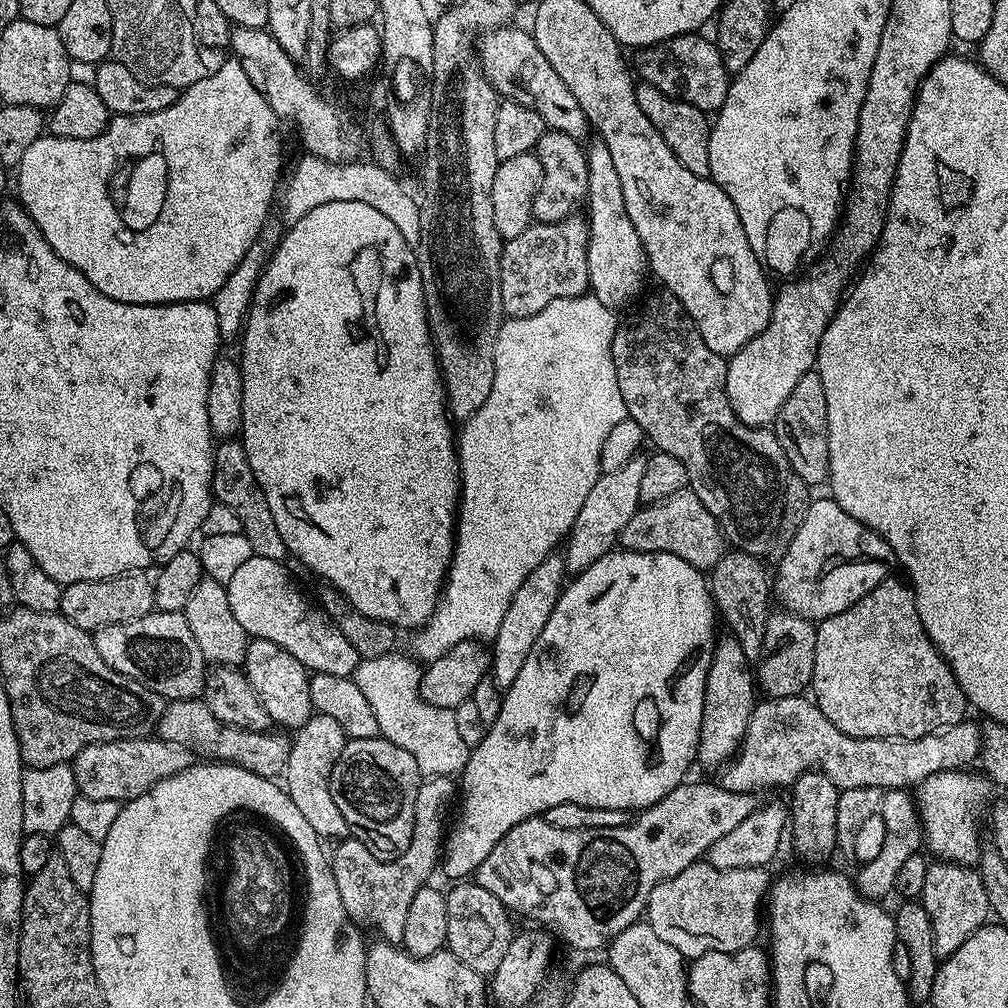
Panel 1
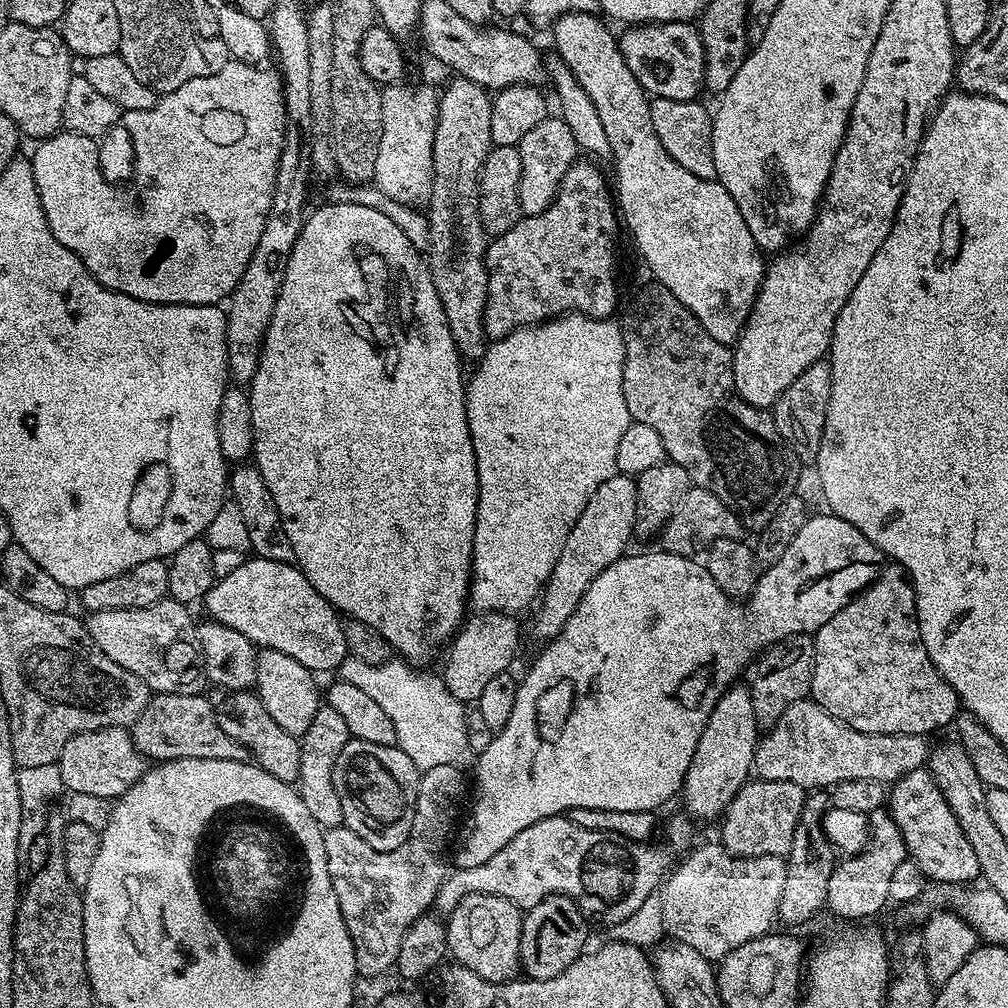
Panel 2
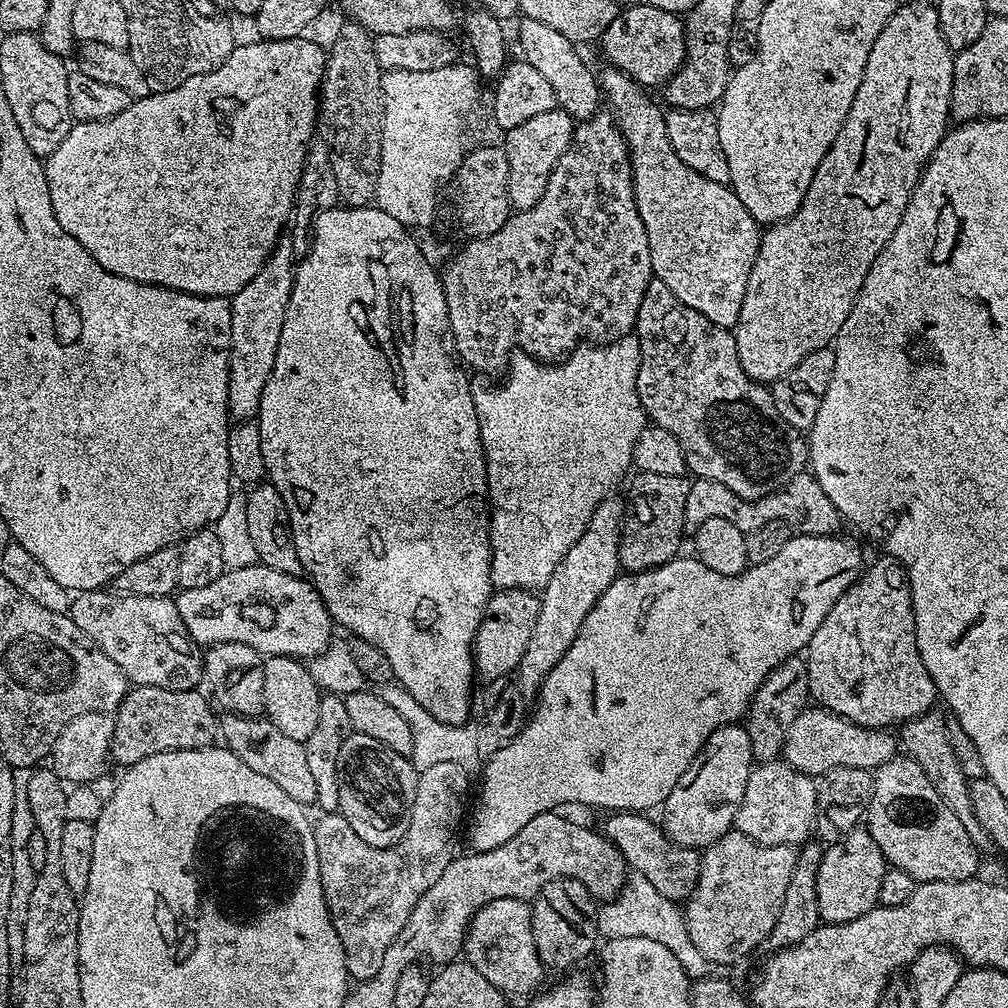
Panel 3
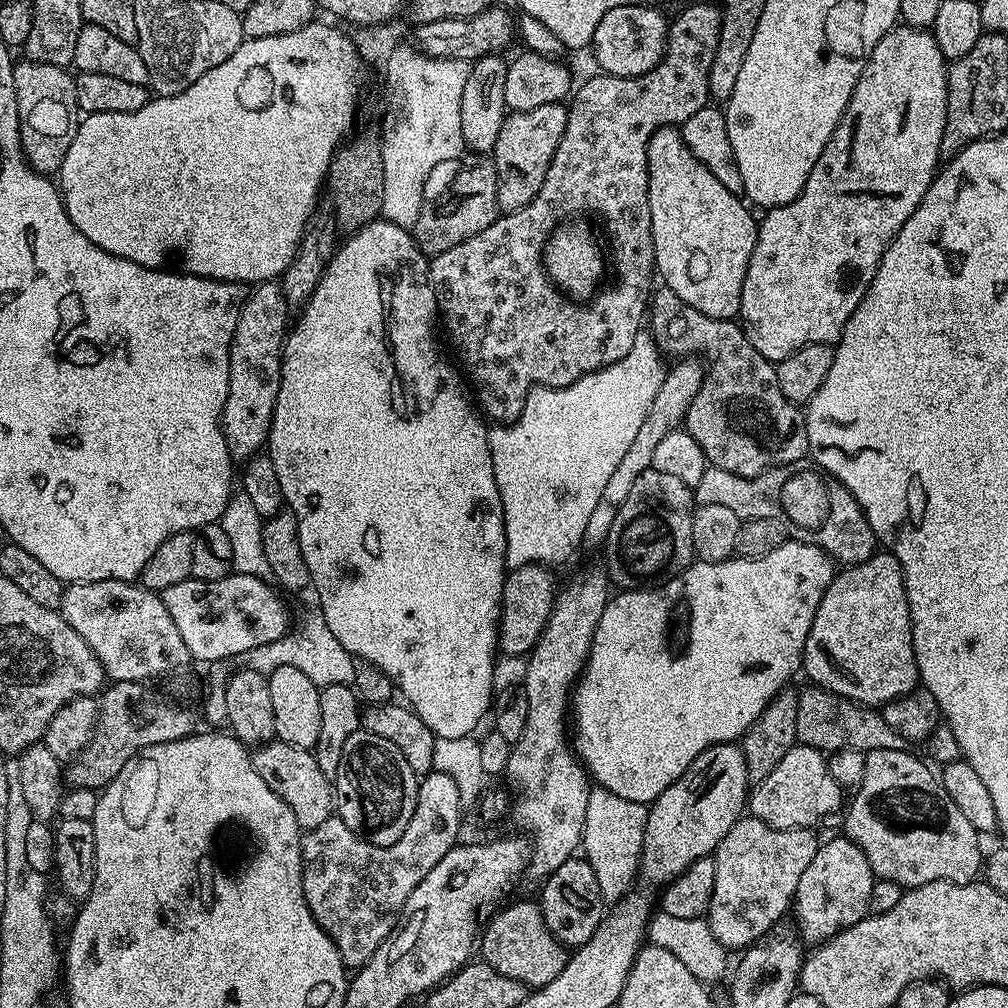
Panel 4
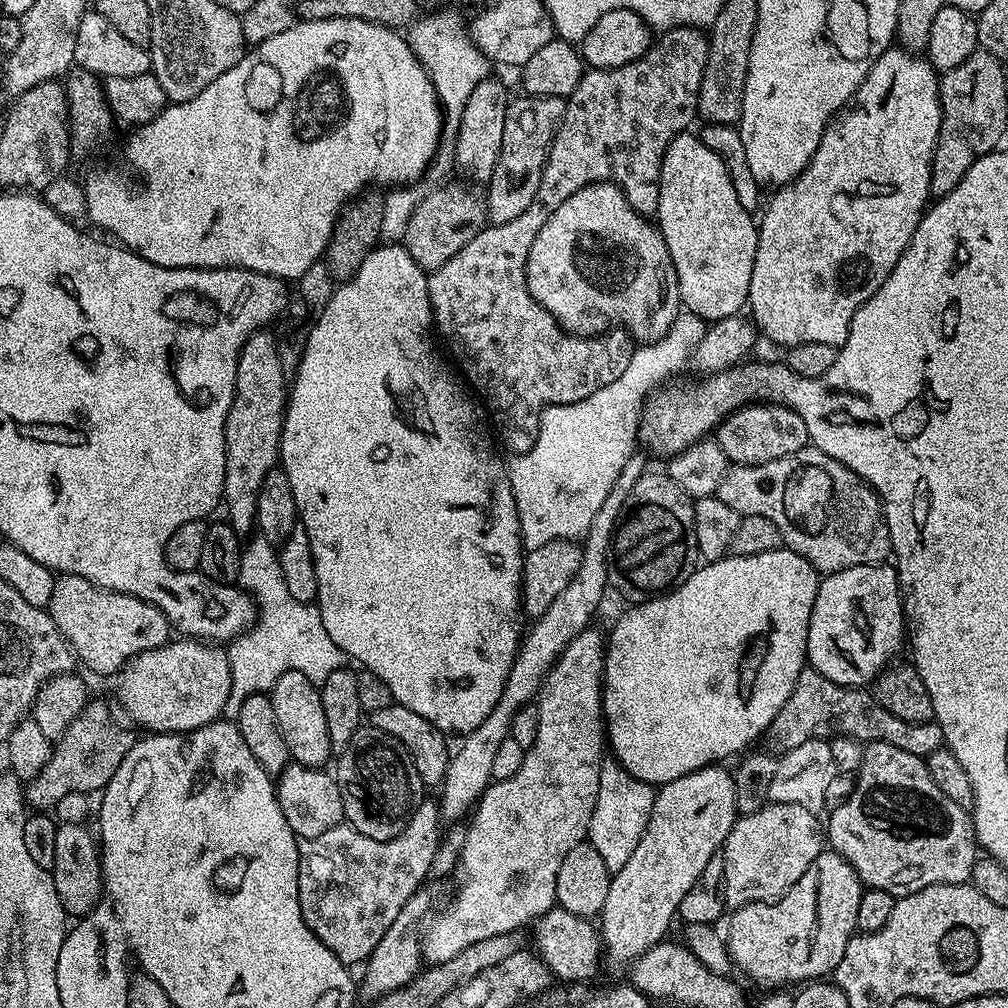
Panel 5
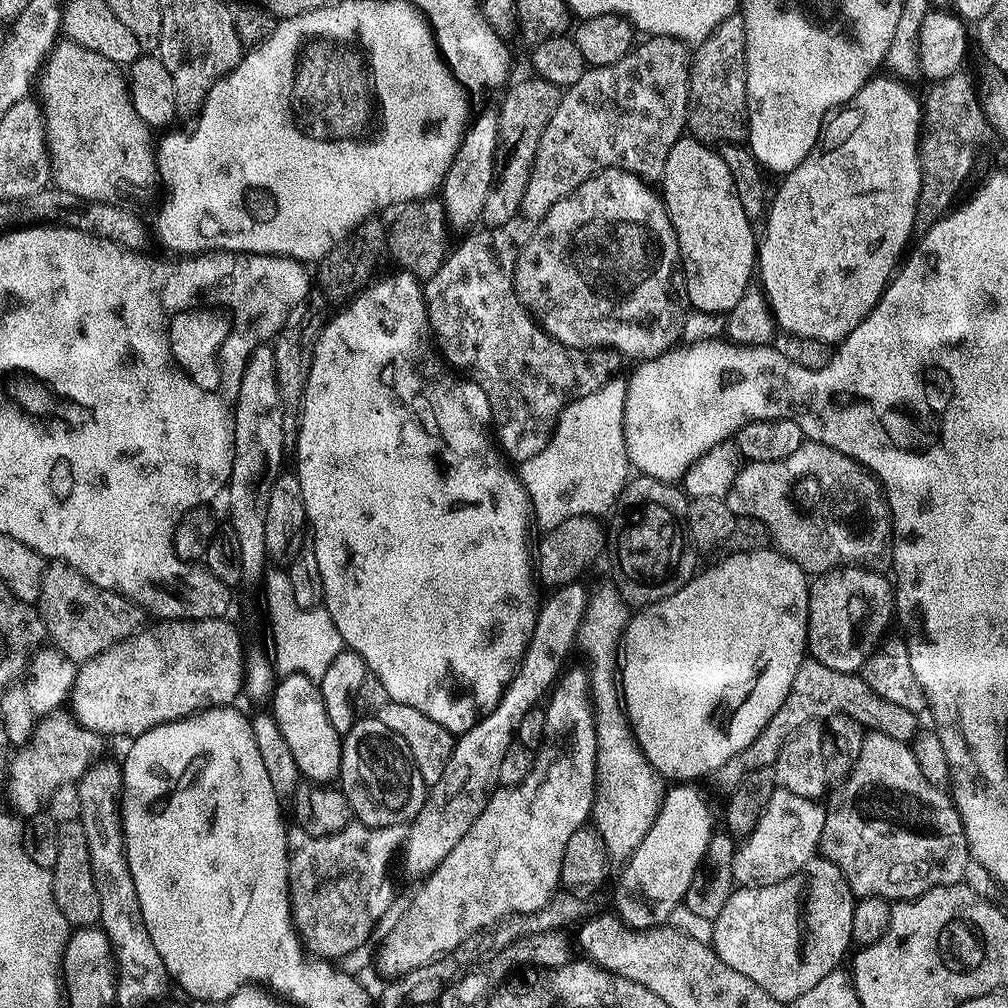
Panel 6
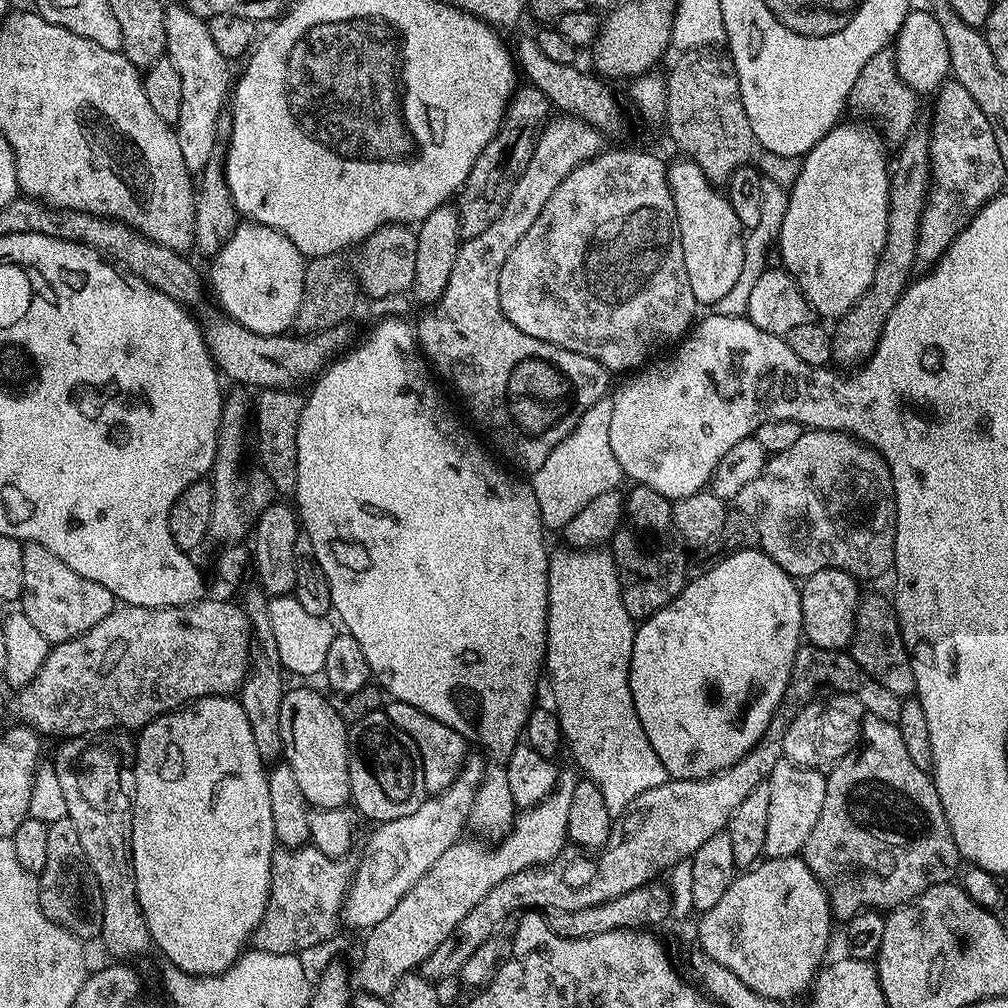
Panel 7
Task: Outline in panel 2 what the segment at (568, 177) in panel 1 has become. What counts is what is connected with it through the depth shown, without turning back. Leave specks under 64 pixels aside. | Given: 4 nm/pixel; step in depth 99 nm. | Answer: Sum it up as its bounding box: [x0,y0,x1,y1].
[518,114,577,216]

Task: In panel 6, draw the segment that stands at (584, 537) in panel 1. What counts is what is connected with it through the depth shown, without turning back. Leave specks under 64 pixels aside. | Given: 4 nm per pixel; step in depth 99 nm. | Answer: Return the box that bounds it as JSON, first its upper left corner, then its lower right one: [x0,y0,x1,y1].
[376,669,596,978]

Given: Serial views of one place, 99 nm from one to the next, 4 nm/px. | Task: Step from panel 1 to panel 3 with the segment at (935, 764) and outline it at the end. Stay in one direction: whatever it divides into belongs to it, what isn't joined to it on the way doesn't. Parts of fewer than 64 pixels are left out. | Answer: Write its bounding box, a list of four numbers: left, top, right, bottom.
[782,706,898,776]

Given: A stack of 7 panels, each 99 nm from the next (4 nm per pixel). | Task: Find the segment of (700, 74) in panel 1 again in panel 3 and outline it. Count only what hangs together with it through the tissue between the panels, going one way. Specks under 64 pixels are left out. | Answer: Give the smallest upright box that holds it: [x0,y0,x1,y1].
[600,3,685,88]

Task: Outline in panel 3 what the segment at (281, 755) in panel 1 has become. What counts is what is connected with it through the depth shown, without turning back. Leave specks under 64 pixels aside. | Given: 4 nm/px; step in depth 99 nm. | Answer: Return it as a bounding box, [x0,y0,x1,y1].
[111,684,218,766]

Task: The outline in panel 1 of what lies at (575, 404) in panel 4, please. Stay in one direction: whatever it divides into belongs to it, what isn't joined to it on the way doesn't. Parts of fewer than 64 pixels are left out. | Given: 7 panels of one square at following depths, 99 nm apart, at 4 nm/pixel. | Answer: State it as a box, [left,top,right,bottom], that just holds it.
[411,294,628,662]

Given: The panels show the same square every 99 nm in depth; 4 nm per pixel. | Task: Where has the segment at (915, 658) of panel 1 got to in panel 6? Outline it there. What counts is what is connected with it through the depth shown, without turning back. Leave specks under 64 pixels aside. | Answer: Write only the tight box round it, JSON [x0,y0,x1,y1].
[807,566,894,673]

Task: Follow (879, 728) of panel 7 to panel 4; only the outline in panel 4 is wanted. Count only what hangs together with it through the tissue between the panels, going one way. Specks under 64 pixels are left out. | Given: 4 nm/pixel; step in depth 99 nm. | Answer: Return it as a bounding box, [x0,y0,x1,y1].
[843,750,982,890]

